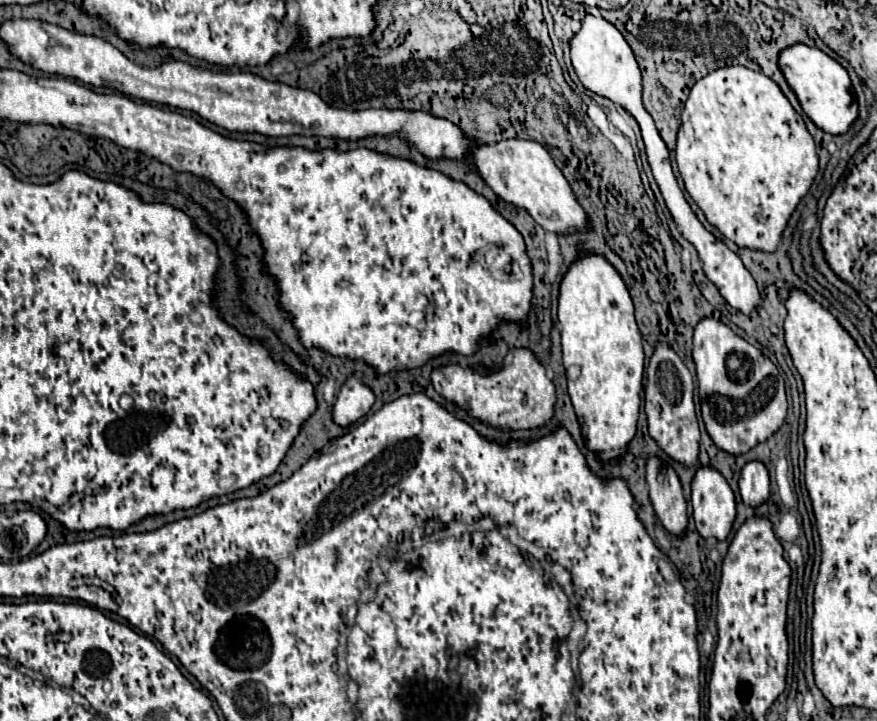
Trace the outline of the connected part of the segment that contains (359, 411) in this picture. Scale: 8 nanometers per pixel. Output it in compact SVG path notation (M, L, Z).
M351 375L345 385L341 387L337 401L333 405L333 419L335 423L347 427L367 415L371 405L375 403L375 393L369 385L363 383L357 375Z

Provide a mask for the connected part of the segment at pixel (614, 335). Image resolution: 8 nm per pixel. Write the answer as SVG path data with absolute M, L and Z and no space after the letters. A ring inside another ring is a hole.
M585 253L579 255L565 271L559 287L559 323L561 323L561 345L563 365L567 369L567 383L573 407L583 425L587 445L601 455L601 459L613 459L627 451L627 443L635 435L639 417L639 391L643 387L643 347L641 333L633 317L633 301L619 271L601 255Z

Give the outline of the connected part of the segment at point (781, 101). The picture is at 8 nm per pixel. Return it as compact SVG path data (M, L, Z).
M723 67L693 85L681 119L683 123L677 133L677 165L685 189L701 207L707 221L739 247L775 253L781 247L789 217L819 171L815 141L803 117L793 109L777 83L763 73L755 73L747 67Z

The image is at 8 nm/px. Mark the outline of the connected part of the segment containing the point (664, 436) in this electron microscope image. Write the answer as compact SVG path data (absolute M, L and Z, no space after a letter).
M657 343L645 371L645 413L649 423L649 435L671 459L687 467L695 465L699 453L699 425L693 405L693 377L689 369L667 343Z

